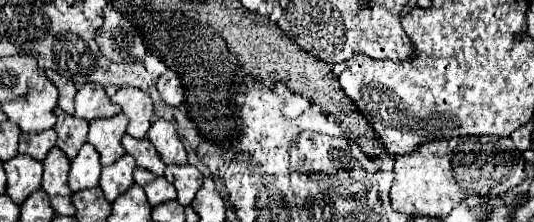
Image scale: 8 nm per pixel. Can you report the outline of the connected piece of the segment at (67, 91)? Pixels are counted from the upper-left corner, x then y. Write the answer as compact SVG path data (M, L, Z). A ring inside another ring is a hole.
M45 69L45 75L47 75L49 81L59 89L59 101L57 101L57 105L59 105L65 113L73 115L73 113L75 113L73 99L75 99L75 93L77 93L75 85L73 85L69 79L61 77L59 73L55 73L55 71L51 71L51 69Z

